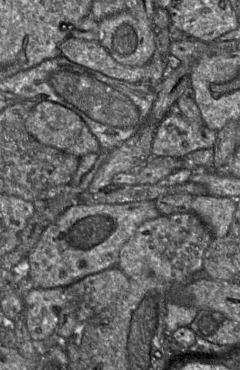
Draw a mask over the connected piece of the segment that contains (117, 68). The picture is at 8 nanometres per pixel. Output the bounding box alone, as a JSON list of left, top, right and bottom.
[59,37,150,84]

